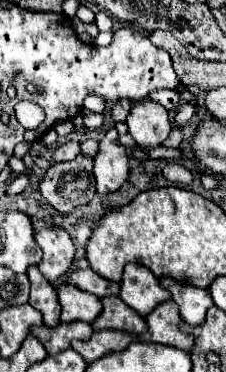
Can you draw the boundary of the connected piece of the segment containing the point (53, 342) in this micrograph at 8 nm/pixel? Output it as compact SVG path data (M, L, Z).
M73 321L73 323L59 323L57 327L33 327L31 331L47 349L49 355L55 355L63 349L69 349L71 339L89 339L93 329L85 321Z

